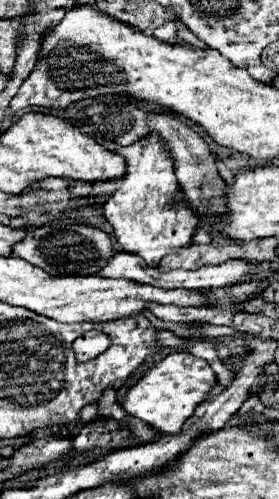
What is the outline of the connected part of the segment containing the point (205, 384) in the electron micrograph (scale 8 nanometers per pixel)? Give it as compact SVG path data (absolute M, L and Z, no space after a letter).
M172 353L146 369L146 373L128 389L122 407L132 417L148 423L152 429L162 431L164 435L176 435L216 383L218 377L204 359L198 359L190 353Z

